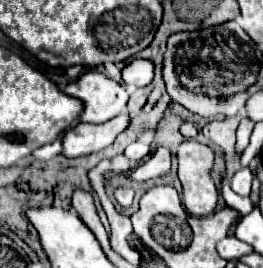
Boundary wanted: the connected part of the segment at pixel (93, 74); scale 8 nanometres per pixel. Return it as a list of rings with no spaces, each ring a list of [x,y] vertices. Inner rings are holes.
[[[87,71],[69,81],[65,93],[83,101],[85,109],[81,113],[81,121],[85,123],[105,123],[117,117],[129,101],[125,87],[99,71]]]

